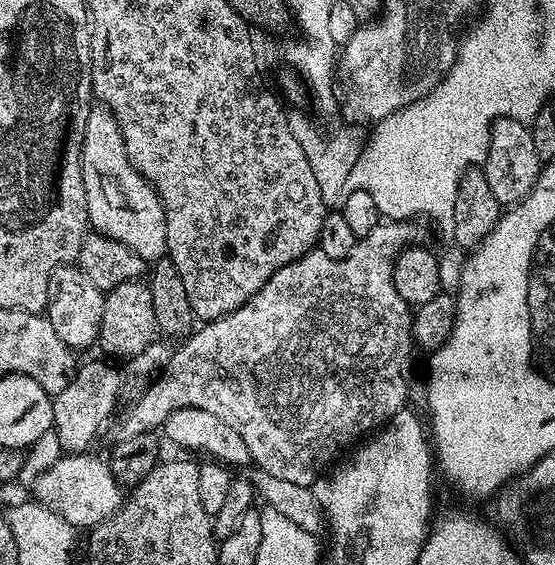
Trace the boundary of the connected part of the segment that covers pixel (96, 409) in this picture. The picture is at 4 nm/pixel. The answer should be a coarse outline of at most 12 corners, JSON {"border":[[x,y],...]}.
{"border":[[111,360],[88,361],[52,399],[65,454],[87,453],[122,397]]}

